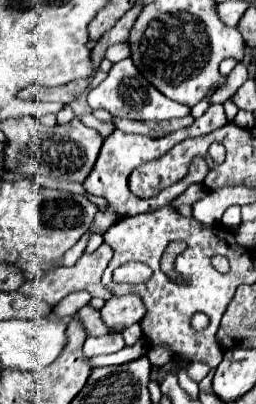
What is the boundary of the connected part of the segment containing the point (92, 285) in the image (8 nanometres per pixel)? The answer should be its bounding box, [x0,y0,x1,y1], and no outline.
[21,243,113,307]

